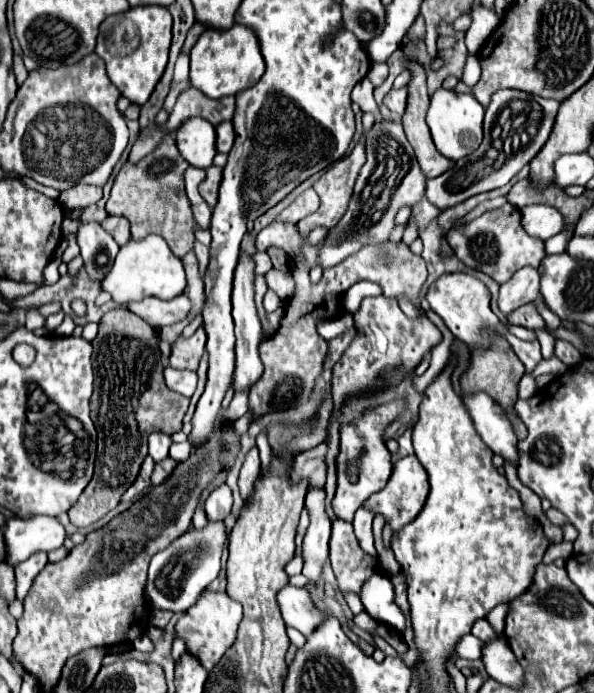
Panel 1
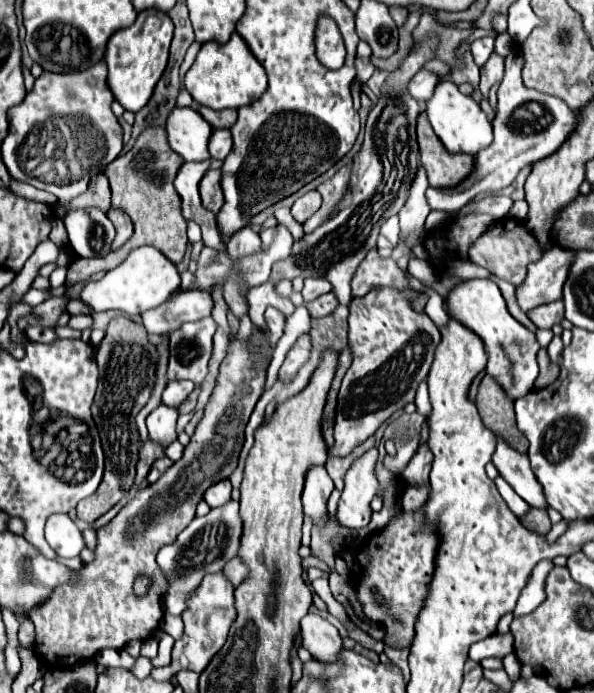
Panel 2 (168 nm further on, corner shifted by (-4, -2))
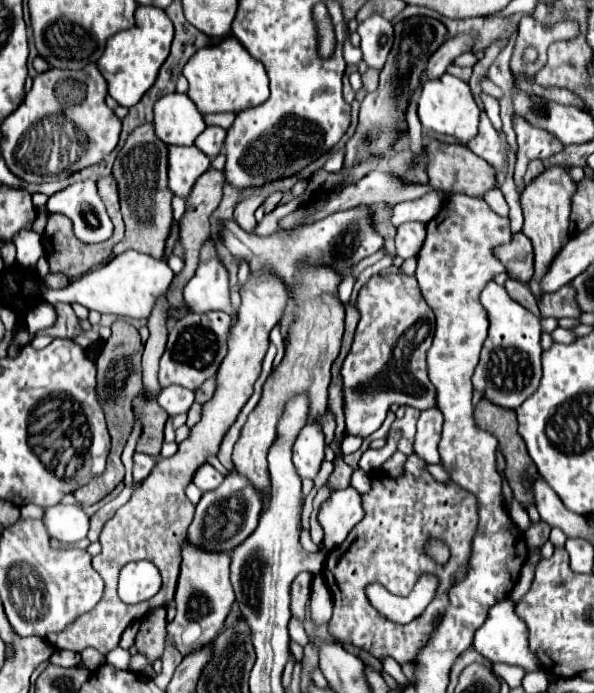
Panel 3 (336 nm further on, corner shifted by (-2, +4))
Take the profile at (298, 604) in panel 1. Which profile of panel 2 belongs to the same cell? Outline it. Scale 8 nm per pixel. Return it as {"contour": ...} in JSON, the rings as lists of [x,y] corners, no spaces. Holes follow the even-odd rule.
{"contour":[[[310,611],[308,615],[302,617],[300,635],[302,635],[302,645],[316,659],[336,661],[336,657],[342,651],[342,637],[340,637],[338,629],[314,611]]]}

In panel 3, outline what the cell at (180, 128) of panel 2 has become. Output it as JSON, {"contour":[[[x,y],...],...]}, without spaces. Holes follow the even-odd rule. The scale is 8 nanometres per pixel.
{"contour":[[[170,93],[158,99],[154,105],[154,129],[158,139],[162,139],[166,145],[192,145],[194,139],[206,129],[206,123],[202,119],[202,113],[196,111],[196,105],[186,93]]]}

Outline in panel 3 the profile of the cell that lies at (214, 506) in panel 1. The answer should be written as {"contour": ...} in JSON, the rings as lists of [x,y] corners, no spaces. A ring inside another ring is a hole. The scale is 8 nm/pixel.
{"contour":[[[204,463],[202,467],[198,467],[198,471],[194,473],[194,483],[200,491],[214,491],[220,483],[222,483],[222,473],[216,471],[210,463]]]}

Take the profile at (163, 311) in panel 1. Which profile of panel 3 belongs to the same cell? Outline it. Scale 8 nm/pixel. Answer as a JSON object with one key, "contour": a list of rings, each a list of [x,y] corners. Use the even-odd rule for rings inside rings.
{"contour":[[[218,255],[198,265],[196,275],[184,287],[184,301],[194,313],[224,311],[236,321],[238,311],[232,307],[230,301],[228,267]]]}

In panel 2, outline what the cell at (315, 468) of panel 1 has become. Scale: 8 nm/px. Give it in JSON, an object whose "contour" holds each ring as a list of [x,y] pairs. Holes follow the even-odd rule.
{"contour":[[[374,289],[364,297],[354,297],[350,303],[348,315],[348,347],[352,351],[352,365],[348,367],[342,387],[338,393],[336,407],[336,423],[334,423],[334,445],[328,449],[328,459],[348,455],[356,445],[364,443],[394,411],[404,409],[414,401],[418,383],[428,375],[430,365],[434,361],[436,347],[440,343],[440,331],[426,317],[426,313],[416,313],[410,307],[408,293],[400,293],[394,289]]]}

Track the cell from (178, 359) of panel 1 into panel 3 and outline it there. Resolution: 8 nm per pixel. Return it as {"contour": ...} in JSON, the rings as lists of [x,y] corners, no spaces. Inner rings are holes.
{"contour":[[[210,311],[210,313],[190,313],[174,323],[174,327],[168,333],[166,351],[160,359],[160,371],[158,371],[158,383],[160,387],[180,385],[190,391],[196,391],[206,379],[214,377],[218,373],[218,367],[222,359],[226,357],[226,341],[230,335],[232,319],[230,315],[222,311]]]}

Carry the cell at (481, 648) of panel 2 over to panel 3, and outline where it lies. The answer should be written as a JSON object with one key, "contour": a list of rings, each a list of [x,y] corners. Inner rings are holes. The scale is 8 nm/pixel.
{"contour":[[[508,595],[502,603],[496,603],[490,613],[488,613],[488,619],[484,621],[484,625],[476,631],[476,651],[482,653],[488,661],[492,663],[506,663],[506,665],[516,665],[516,667],[522,667],[526,673],[532,673],[532,671],[542,671],[542,665],[538,661],[538,657],[530,651],[528,647],[528,627],[526,623],[516,615],[514,611],[516,603],[512,601],[512,597]]]}

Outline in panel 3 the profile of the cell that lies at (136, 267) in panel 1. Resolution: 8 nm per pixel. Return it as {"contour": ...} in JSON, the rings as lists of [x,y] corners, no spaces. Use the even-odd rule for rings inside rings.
{"contour":[[[126,251],[122,255],[116,255],[106,265],[70,281],[70,285],[64,289],[44,291],[44,299],[52,305],[80,303],[86,309],[98,311],[98,313],[110,313],[110,315],[130,317],[130,319],[148,319],[156,299],[160,295],[166,295],[172,279],[174,279],[174,273],[170,271],[164,259],[154,259],[138,251]]]}

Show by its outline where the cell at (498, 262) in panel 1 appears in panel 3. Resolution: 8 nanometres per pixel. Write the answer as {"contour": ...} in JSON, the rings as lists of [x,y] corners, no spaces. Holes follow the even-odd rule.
{"contour":[[[516,233],[508,245],[496,247],[494,255],[504,263],[510,275],[528,283],[534,275],[534,255],[532,243],[524,233]]]}

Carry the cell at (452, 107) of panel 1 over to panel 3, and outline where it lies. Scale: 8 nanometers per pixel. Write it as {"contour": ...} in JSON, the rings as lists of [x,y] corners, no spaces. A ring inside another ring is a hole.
{"contour":[[[444,73],[440,79],[428,79],[422,85],[422,93],[418,99],[418,117],[424,129],[432,129],[444,135],[454,135],[462,143],[468,143],[478,133],[480,109],[472,97],[468,83],[450,73]]]}

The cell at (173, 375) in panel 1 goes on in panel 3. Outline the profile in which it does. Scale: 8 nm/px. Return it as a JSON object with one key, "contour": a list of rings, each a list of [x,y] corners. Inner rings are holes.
{"contour":[[[166,387],[158,395],[158,405],[172,417],[188,413],[192,403],[194,403],[194,393],[186,391],[184,387]]]}

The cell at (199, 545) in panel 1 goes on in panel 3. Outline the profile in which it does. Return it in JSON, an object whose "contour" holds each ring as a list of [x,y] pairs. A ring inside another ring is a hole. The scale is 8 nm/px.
{"contour":[[[234,469],[224,477],[218,489],[202,495],[200,503],[196,505],[194,521],[188,529],[188,539],[208,551],[232,551],[258,525],[258,515],[262,511],[260,503],[262,491],[256,489],[244,475],[238,475],[238,471]]]}

